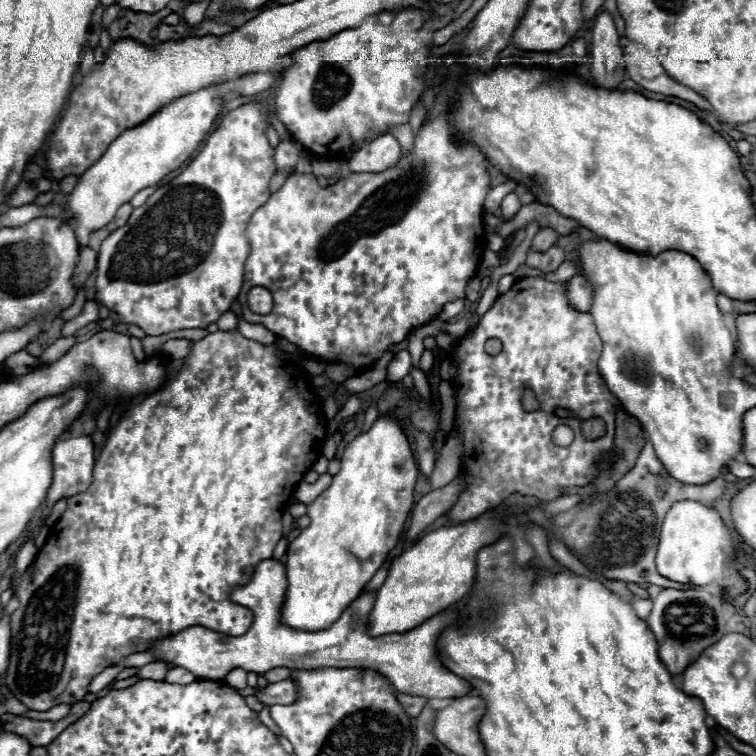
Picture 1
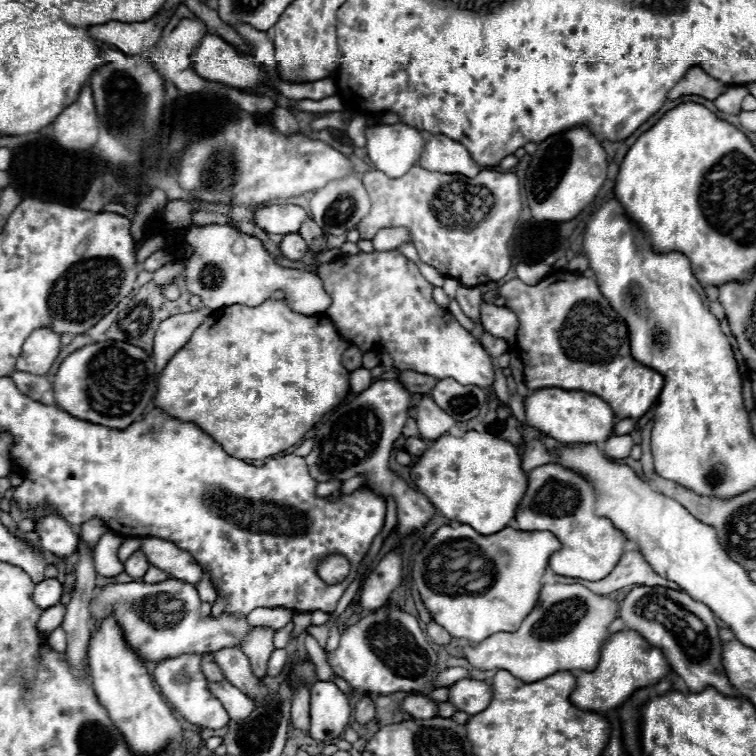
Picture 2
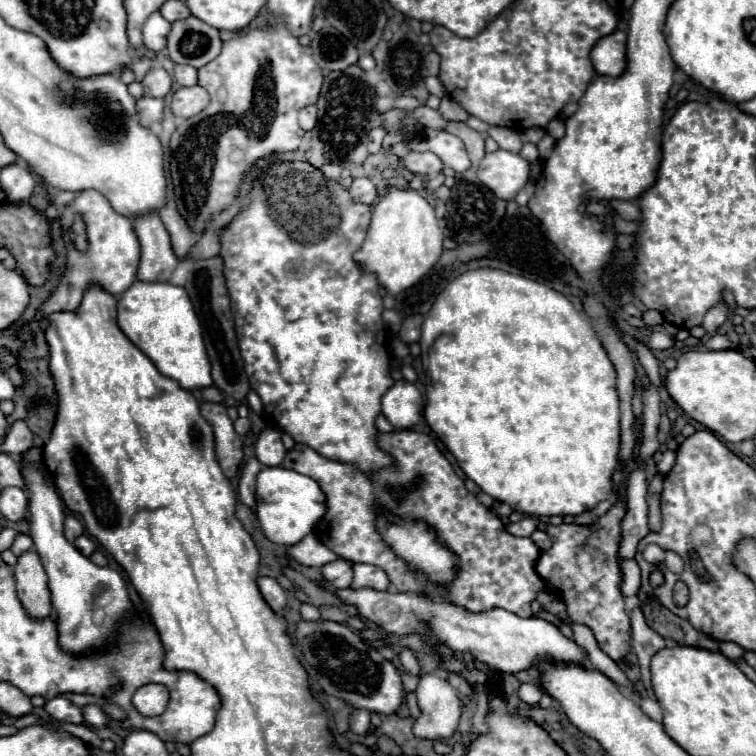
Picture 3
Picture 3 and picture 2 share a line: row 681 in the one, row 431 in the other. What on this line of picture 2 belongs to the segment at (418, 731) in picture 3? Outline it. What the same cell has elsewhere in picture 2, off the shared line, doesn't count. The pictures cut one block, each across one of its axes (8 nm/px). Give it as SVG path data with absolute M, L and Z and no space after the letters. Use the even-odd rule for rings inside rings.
M422 394L422 398L416 404L416 410L418 410L418 416L416 416L418 430L424 440L436 440L456 424L452 416L448 416L442 408L434 404L430 394Z

